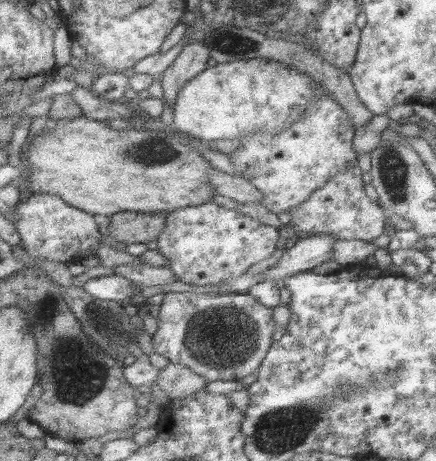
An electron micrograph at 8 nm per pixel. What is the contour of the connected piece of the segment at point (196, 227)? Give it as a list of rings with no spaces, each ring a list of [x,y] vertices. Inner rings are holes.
[[[214,202],[184,207],[168,212],[167,225],[157,239],[158,252],[175,270],[177,279],[193,285],[217,285],[248,274],[249,267],[269,259],[283,239],[271,225],[259,221],[257,213],[249,216],[239,210]]]

